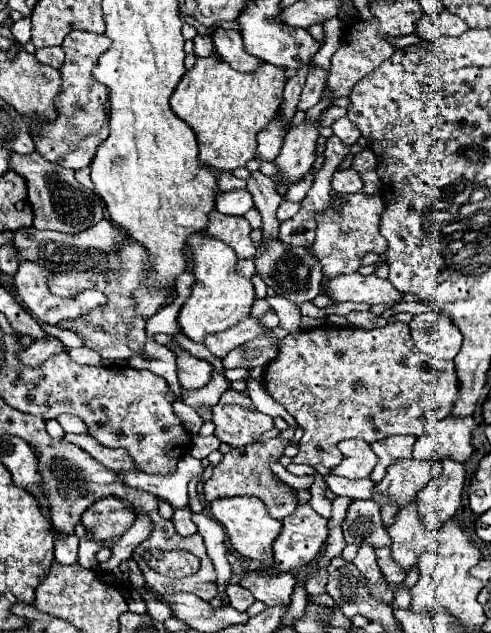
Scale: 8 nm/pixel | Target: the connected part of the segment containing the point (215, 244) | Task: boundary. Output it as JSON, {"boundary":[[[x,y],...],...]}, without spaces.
{"boundary":[[[205,233],[191,235],[187,243],[189,243],[189,253],[193,257],[191,273],[197,277],[197,283],[193,285],[193,293],[185,301],[179,313],[179,325],[181,325],[181,331],[191,341],[203,343],[205,335],[227,331],[235,323],[249,317],[251,305],[255,301],[255,291],[249,279],[239,277],[235,273],[235,265],[239,259],[235,259],[235,253],[231,251],[231,247],[215,239],[207,239]]]}

